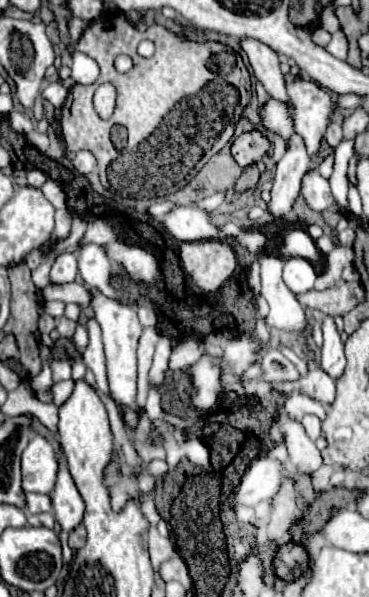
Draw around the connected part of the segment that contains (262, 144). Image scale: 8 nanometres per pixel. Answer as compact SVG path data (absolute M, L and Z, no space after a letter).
M260 130L242 132L238 138L232 140L230 146L234 160L244 168L262 160L268 154L268 150L270 150L270 140Z

